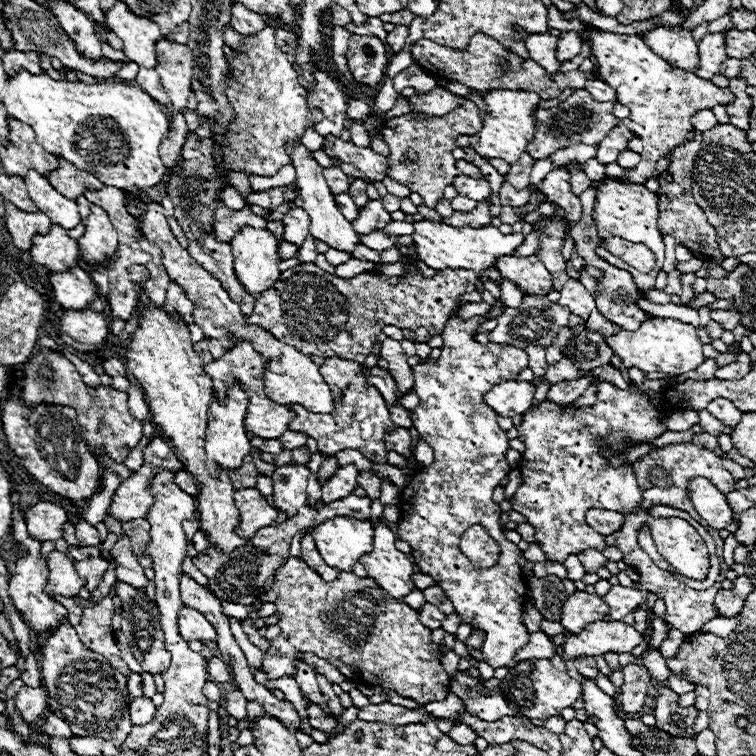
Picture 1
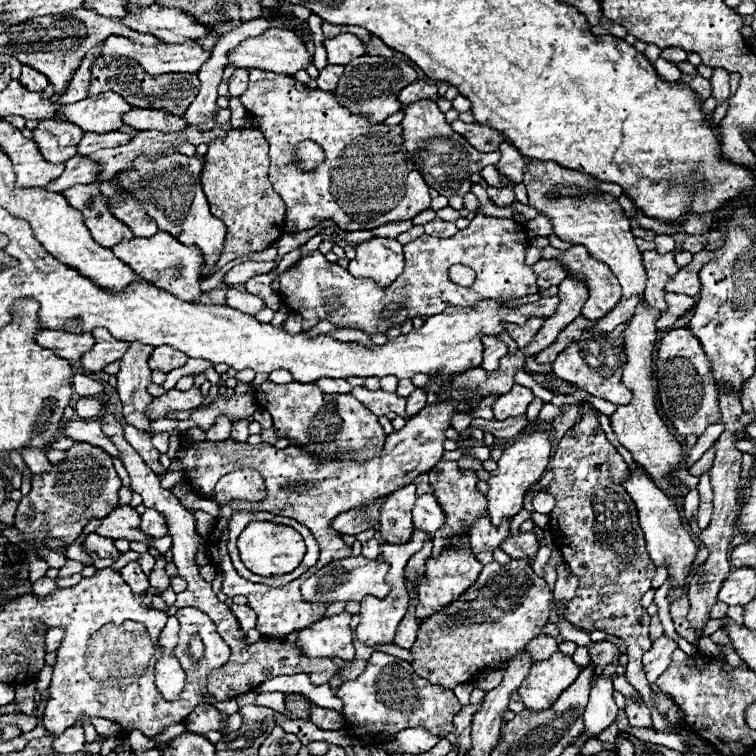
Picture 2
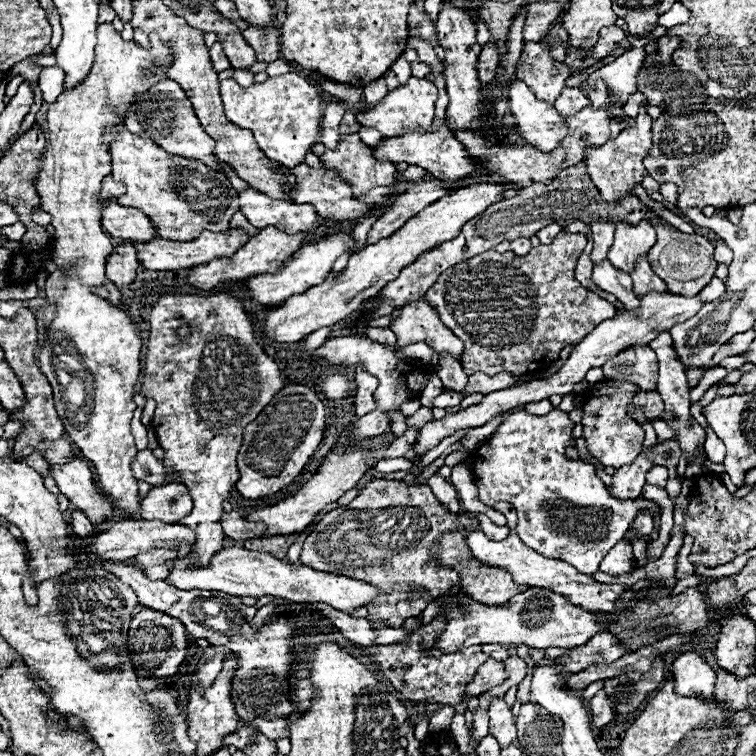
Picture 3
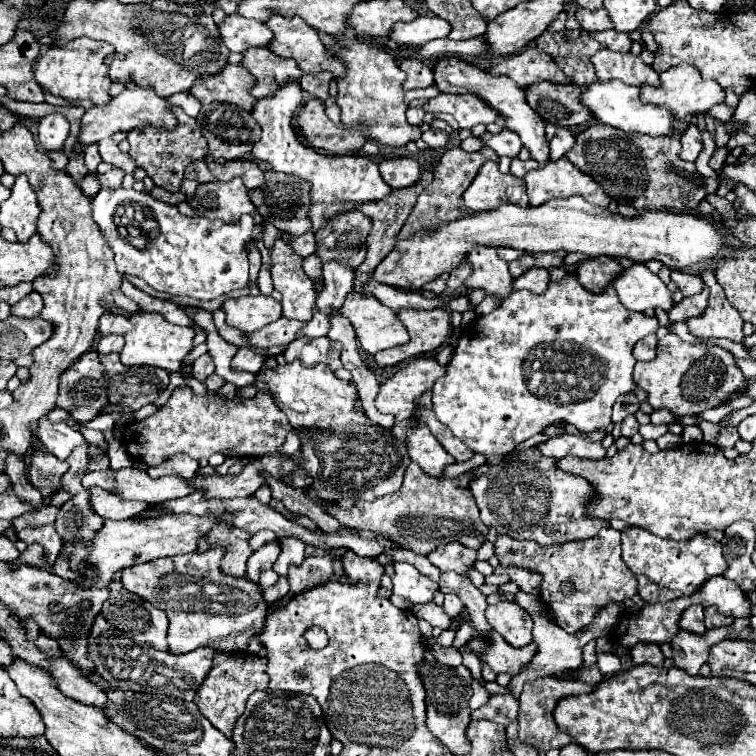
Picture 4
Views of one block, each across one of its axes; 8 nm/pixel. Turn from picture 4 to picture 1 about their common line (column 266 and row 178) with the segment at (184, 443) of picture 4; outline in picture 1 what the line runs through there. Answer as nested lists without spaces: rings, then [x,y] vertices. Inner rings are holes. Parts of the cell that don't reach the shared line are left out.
[[[464,104],[458,106],[456,110],[448,112],[446,116],[440,118],[414,118],[410,114],[398,116],[398,118],[388,118],[384,122],[382,134],[384,134],[384,142],[390,148],[390,162],[394,162],[394,166],[390,166],[390,178],[406,184],[412,192],[418,192],[424,198],[424,204],[434,208],[436,200],[442,198],[442,192],[448,184],[452,184],[452,180],[456,178],[456,160],[452,156],[452,150],[456,148],[456,138],[466,134],[472,136],[482,128],[482,118],[480,118],[480,110],[478,106],[472,104]],[[414,148],[418,150],[418,162],[414,164],[402,164],[398,162],[398,158],[402,158],[402,154]]]

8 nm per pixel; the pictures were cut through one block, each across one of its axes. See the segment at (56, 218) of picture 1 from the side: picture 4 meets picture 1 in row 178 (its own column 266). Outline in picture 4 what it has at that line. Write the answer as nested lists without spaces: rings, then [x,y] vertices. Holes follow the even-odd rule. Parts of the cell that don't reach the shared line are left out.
[[[238,14],[226,16],[218,30],[222,34],[222,42],[232,52],[246,52],[248,48],[266,48],[274,40],[274,34],[266,24],[242,18]]]

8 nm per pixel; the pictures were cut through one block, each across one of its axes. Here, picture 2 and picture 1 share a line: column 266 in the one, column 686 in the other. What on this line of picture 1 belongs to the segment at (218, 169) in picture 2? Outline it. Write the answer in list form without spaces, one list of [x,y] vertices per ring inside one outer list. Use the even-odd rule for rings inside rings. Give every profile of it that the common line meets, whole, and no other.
[[[696,132],[694,142],[686,142],[686,146],[680,146],[674,152],[674,160],[670,164],[670,174],[672,180],[664,180],[660,178],[660,192],[658,192],[658,210],[660,210],[660,218],[658,218],[658,228],[662,230],[662,234],[672,234],[676,238],[676,244],[686,246],[692,254],[696,256],[704,256],[704,258],[716,258],[716,260],[724,260],[724,256],[718,250],[718,242],[716,242],[716,230],[708,224],[704,212],[698,208],[698,204],[692,198],[692,186],[690,186],[690,170],[696,158],[696,152],[700,150],[700,132]]]

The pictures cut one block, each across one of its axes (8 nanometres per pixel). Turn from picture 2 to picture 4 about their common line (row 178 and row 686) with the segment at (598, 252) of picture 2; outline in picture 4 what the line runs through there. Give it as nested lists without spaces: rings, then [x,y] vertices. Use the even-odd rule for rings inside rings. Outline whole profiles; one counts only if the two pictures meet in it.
[[[536,678],[532,682],[526,682],[524,684],[524,690],[518,698],[520,702],[520,712],[518,712],[518,738],[522,738],[522,742],[538,748],[538,750],[552,750],[552,748],[564,748],[566,744],[570,744],[570,736],[560,732],[556,728],[556,722],[554,722],[554,708],[556,704],[566,698],[566,696],[578,696],[578,694],[590,694],[594,690],[594,686],[590,684],[584,684],[584,682],[562,682],[562,680],[556,680],[556,678]]]

